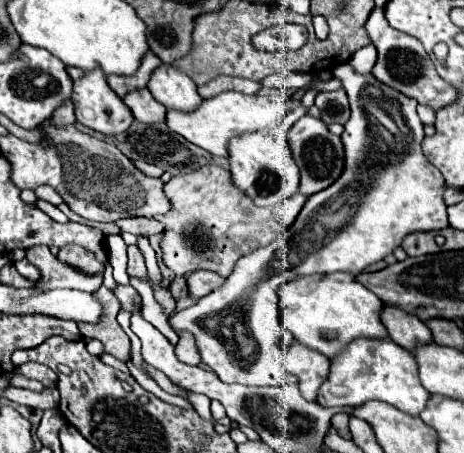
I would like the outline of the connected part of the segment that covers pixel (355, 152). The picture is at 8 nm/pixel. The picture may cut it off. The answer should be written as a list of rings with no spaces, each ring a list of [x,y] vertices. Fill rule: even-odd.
[[[338,64],[332,72],[342,80],[352,108],[352,116],[340,136],[344,144],[342,176],[330,184],[330,188],[308,198],[284,238],[242,256],[234,272],[226,278],[226,284],[200,298],[194,306],[170,316],[174,330],[188,330],[196,336],[202,362],[206,362],[222,382],[238,382],[244,386],[284,384],[284,352],[278,340],[286,328],[276,304],[276,292],[284,282],[306,274],[332,274],[340,270],[360,274],[366,266],[392,254],[410,232],[430,232],[448,226],[444,202],[446,184],[438,168],[434,168],[422,152],[424,124],[416,114],[418,102],[394,88],[386,88],[386,84],[378,82],[372,74],[356,74],[348,64]],[[368,96],[394,98],[398,108],[390,108],[388,104],[386,112],[392,118],[400,114],[400,130],[406,136],[404,142],[396,142],[396,146],[390,148],[380,132],[378,136],[370,132],[370,120],[364,108],[364,98]]]

